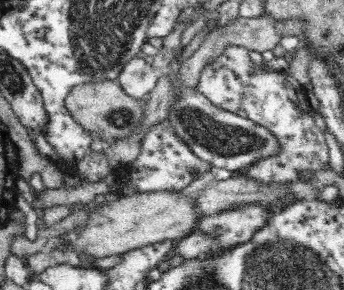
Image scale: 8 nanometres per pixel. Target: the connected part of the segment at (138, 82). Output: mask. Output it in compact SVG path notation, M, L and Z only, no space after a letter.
M139 55L122 68L117 80L120 82L122 90L134 100L146 101L147 93L155 88L159 78L156 76L154 68L144 61L142 55Z

